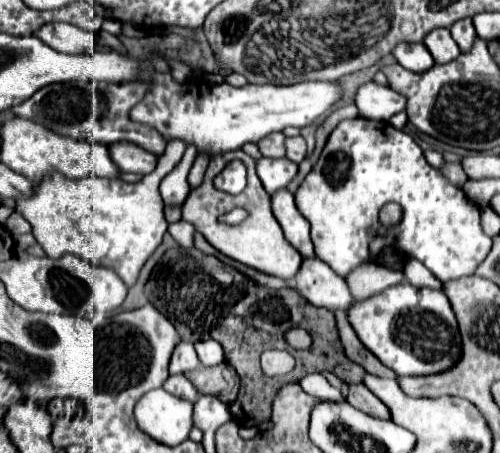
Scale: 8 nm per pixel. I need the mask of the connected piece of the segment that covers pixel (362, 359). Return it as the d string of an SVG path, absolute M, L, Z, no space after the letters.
M336 310L334 316L336 316L336 328L338 328L340 342L342 342L342 346L344 346L346 356L348 356L352 362L360 364L366 372L370 372L370 374L374 374L374 376L380 376L380 378L396 378L396 374L394 374L390 368L386 368L386 366L358 340L356 332L352 330L352 326L350 326L350 322L348 322L348 318L346 318L346 312Z

